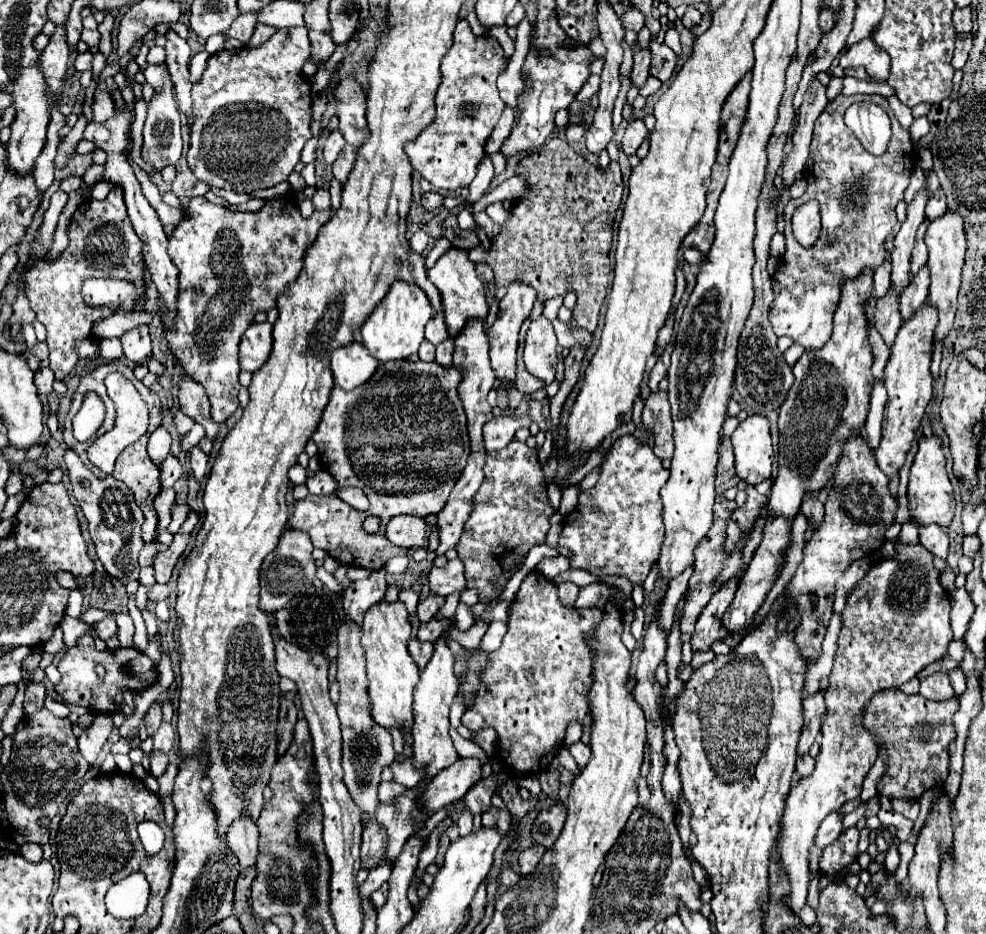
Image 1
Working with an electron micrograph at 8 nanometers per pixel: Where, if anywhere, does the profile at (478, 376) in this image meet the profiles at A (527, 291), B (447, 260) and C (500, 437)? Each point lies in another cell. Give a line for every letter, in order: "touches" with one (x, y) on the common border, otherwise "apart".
A: touches (489, 356)
B: touches (466, 321)
C: touches (481, 433)

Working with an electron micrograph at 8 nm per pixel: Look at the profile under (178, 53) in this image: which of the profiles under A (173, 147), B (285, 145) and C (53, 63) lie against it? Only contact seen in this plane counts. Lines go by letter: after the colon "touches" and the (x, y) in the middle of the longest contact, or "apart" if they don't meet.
A: touches (173, 88)
B: touches (191, 108)
C: apart

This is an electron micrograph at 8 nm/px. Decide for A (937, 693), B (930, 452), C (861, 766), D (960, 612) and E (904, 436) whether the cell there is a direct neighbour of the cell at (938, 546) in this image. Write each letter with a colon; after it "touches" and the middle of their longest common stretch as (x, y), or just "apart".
A: apart
B: touches (934, 524)
C: touches (926, 549)
D: apart
E: apart

